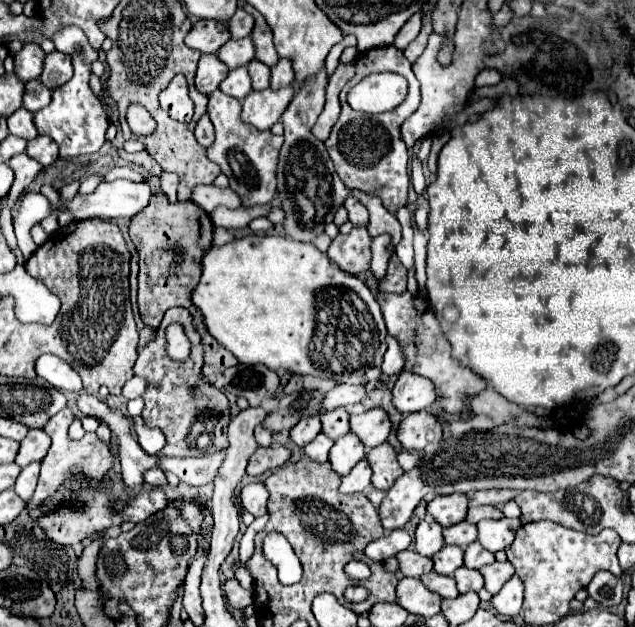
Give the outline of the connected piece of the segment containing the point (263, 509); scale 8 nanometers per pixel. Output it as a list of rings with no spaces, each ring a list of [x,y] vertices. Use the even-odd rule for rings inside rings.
[[[261,481],[249,483],[241,489],[241,505],[245,511],[249,511],[253,517],[261,517],[267,513],[267,499],[269,493],[265,491],[265,485]]]

